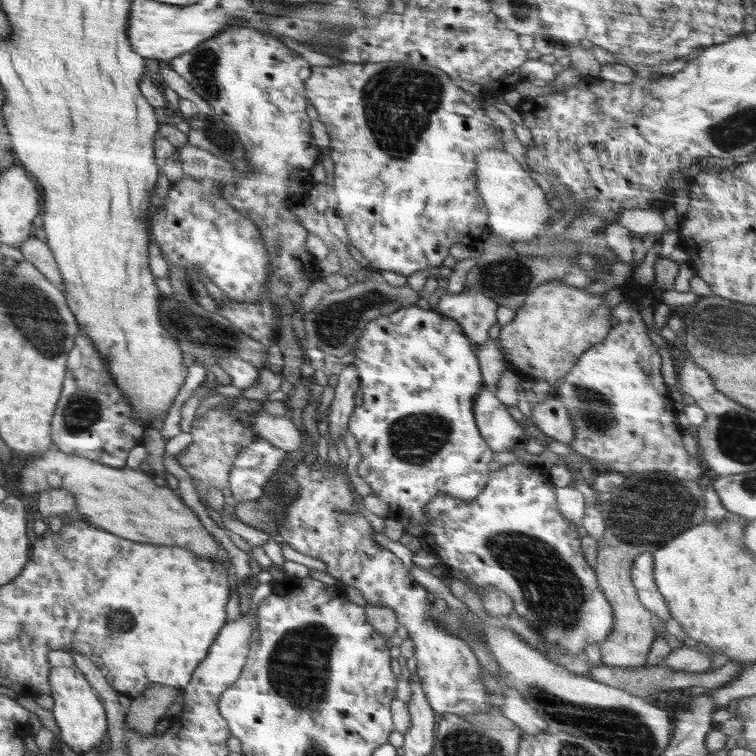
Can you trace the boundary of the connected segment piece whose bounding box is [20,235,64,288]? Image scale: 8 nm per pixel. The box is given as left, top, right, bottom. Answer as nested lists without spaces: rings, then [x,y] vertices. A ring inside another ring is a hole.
[[[41,236],[28,238],[22,242],[20,250],[24,260],[32,263],[42,274],[49,278],[50,282],[54,282],[54,286],[62,286],[62,275],[58,270],[58,263],[54,260],[54,255],[50,252],[48,244]]]

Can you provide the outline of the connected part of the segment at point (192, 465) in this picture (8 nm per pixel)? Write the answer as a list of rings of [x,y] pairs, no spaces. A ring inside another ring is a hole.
[[[211,406],[209,409],[200,418],[192,421],[189,430],[190,435],[192,435],[192,442],[182,450],[182,454],[176,455],[180,466],[192,477],[192,483],[204,506],[208,504],[210,486],[228,492],[228,488],[230,488],[228,478],[232,463],[238,457],[238,451],[252,443],[257,436],[246,422],[242,422],[230,412],[221,408],[211,409]]]

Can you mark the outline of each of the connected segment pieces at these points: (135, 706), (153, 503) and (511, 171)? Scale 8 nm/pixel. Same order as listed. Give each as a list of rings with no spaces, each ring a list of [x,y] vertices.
[[[150,683],[138,697],[131,699],[125,715],[126,724],[137,732],[137,736],[154,736],[156,724],[166,717],[168,707],[176,700],[180,691],[165,684]]]
[[[54,446],[50,450],[44,450],[42,454],[32,454],[25,459],[24,468],[17,477],[20,492],[30,495],[50,489],[47,480],[49,474],[60,476],[61,487],[74,495],[75,508],[88,525],[100,527],[134,542],[180,546],[200,558],[218,562],[226,569],[230,566],[228,551],[204,528],[198,515],[184,503],[178,492],[174,492],[163,482],[153,481],[139,469],[127,466],[113,468],[88,458],[66,454]]]
[[[486,148],[476,154],[478,192],[488,211],[489,231],[509,242],[534,240],[548,230],[555,210],[550,205],[550,195],[530,177],[510,153],[498,148]]]

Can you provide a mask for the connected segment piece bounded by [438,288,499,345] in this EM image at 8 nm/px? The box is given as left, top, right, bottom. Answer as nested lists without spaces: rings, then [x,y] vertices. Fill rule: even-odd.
[[[467,288],[458,294],[442,295],[438,300],[438,311],[462,325],[464,333],[474,345],[489,339],[488,330],[497,323],[498,307],[498,303],[484,293]]]

